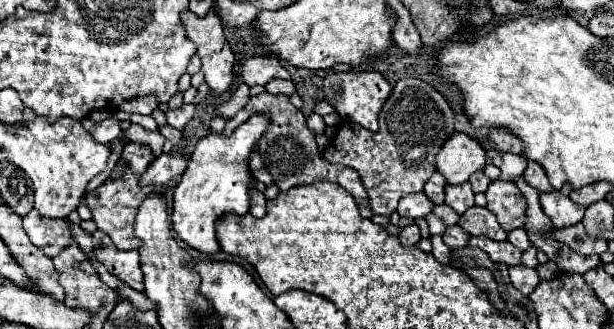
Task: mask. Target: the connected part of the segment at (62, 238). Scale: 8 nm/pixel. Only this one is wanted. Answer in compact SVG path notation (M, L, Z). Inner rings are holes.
M31 209L25 217L23 217L23 227L29 235L29 239L43 249L43 253L47 253L47 257L55 257L63 247L67 247L71 243L71 231L69 231L69 223L67 219L47 219L41 217L39 213L35 213L37 209ZM59 221L61 221L61 229L59 229ZM55 223L57 223L57 231L55 231Z

